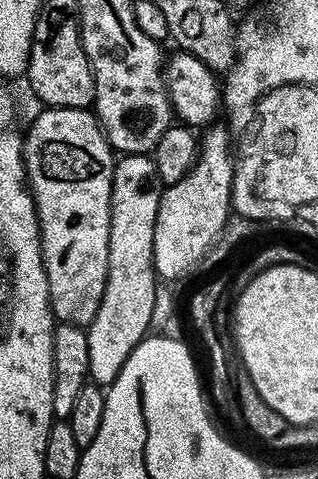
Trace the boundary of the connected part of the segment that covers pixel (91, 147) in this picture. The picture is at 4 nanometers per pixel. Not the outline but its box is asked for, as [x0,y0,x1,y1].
[24,107,114,327]

